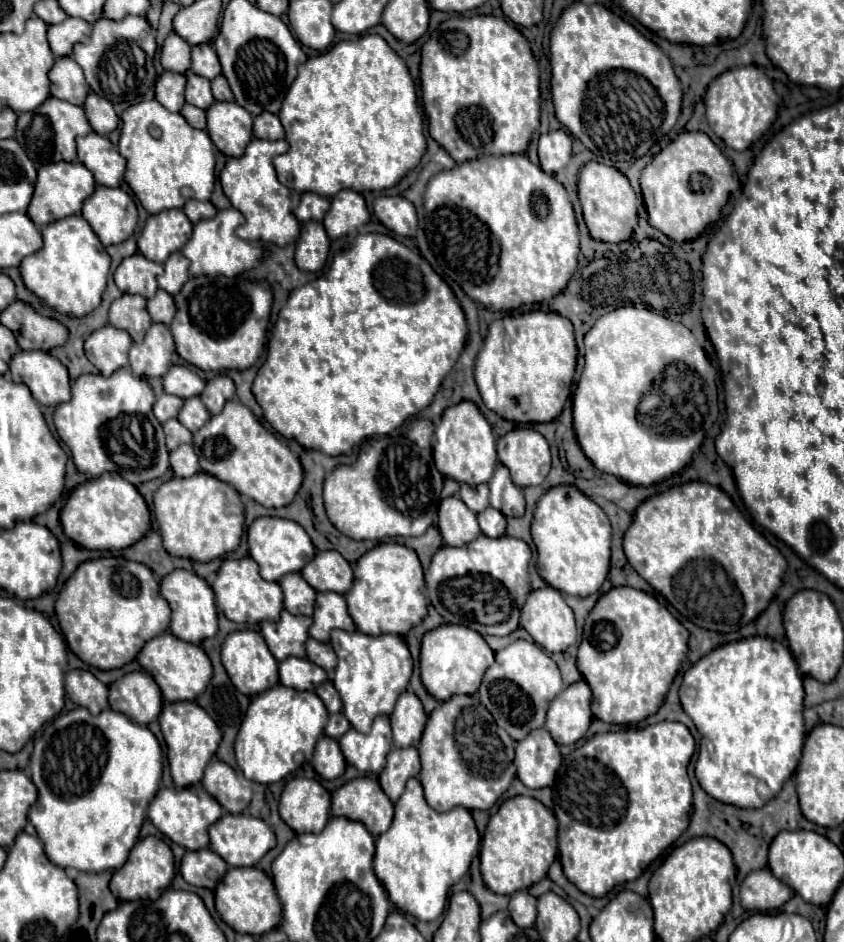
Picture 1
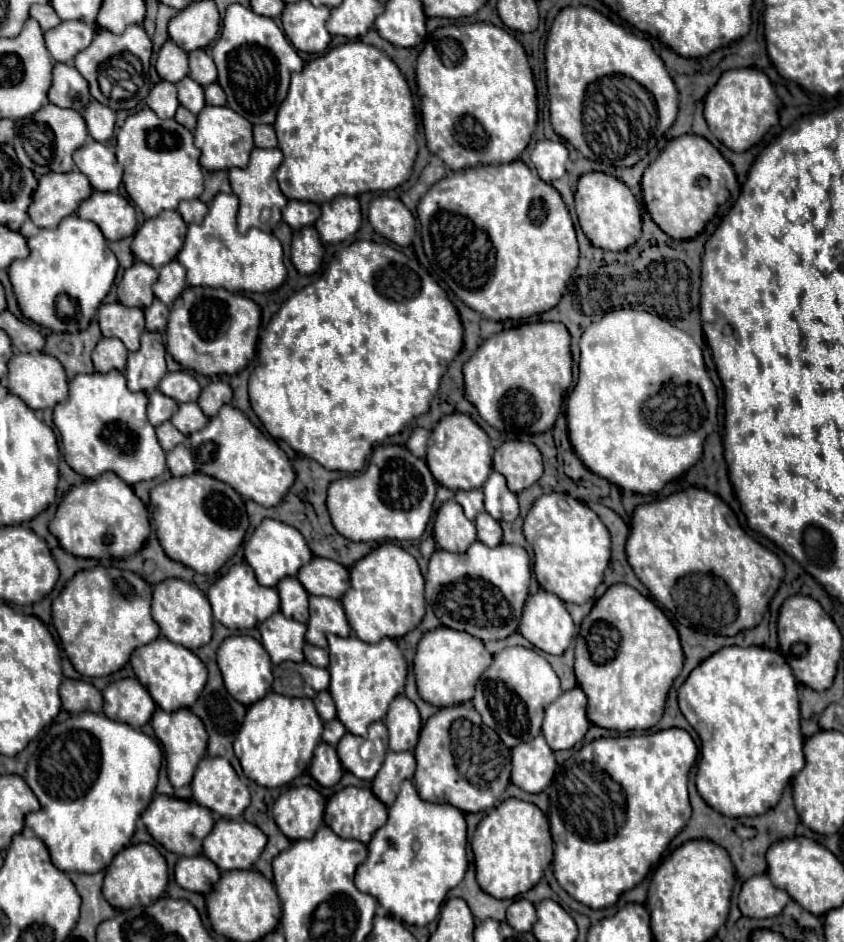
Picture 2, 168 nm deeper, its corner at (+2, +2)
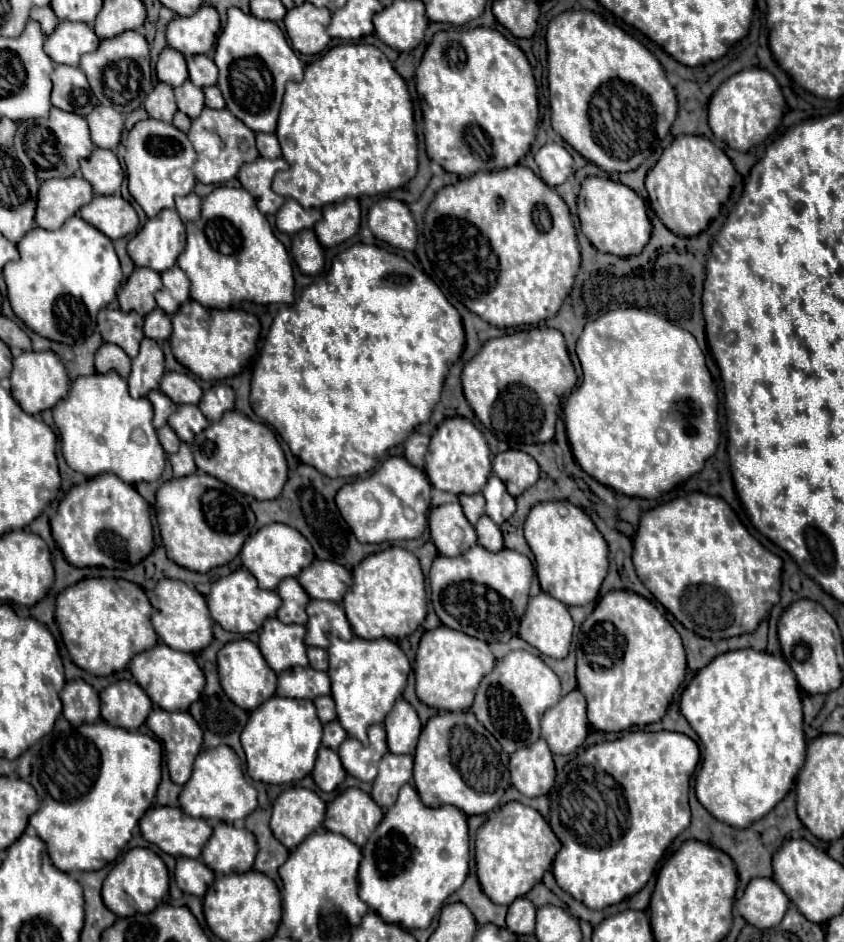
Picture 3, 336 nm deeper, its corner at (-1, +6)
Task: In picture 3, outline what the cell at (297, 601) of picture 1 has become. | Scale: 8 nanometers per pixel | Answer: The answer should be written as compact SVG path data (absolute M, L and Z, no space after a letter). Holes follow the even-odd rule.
M283 579L277 587L277 593L283 599L283 605L277 611L277 619L283 623L307 623L305 607L309 603L309 595L303 591L297 579Z

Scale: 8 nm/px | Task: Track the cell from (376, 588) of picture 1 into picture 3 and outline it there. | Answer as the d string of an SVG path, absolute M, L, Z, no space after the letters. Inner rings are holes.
M391 547L365 557L353 569L353 585L343 597L343 611L353 633L361 639L401 639L409 637L427 615L425 577L419 559L401 549Z

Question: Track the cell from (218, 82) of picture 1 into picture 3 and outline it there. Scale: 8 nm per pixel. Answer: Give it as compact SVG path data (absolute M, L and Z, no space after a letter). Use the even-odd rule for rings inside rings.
M205 87L203 93L205 93L205 107L217 107L217 109L225 107L225 101L223 101L219 87Z

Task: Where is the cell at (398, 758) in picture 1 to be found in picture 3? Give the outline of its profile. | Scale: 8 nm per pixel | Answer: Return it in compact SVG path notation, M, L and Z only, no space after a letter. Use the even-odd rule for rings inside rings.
M385 753L379 763L379 775L373 781L371 797L381 809L393 807L397 801L397 791L411 781L413 757Z

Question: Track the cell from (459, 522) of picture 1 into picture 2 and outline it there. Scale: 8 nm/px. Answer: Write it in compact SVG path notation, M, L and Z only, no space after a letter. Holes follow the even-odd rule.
M446 501L438 509L434 521L434 539L438 547L452 553L462 553L472 541L476 541L476 525L470 519L466 519L458 503Z

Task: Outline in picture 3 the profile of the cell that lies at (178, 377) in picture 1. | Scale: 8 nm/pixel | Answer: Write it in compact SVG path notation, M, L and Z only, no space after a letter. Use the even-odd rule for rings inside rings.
M165 373L161 379L161 391L173 399L173 403L199 403L201 399L201 387L189 377L187 373Z

